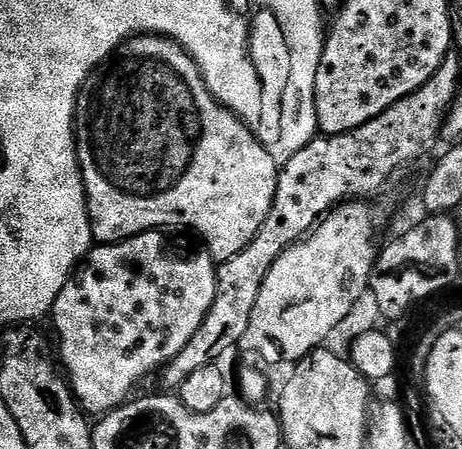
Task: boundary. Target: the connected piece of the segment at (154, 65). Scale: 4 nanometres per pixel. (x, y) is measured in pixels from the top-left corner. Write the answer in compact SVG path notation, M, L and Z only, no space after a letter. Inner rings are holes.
M140 35L133 40L133 43L122 46L120 56L113 65L114 70L103 79L102 86L99 87L98 94L90 105L90 110L87 113L85 110L81 114L80 124L76 129L78 162L86 184L86 205L90 209L90 226L94 232L95 242L115 245L117 241L127 241L130 237L148 233L152 229L166 231L174 227L170 225L183 225L186 228L183 230L193 231L200 235L206 248L214 256L215 262L221 263L232 259L237 253L244 251L244 247L248 247L250 240L262 230L262 224L276 195L280 172L279 162L255 139L254 132L243 123L242 118L235 115L231 109L227 109L225 105L221 105L210 93L210 86L207 85L206 78L198 69L197 62L178 42L171 41L169 37Z

